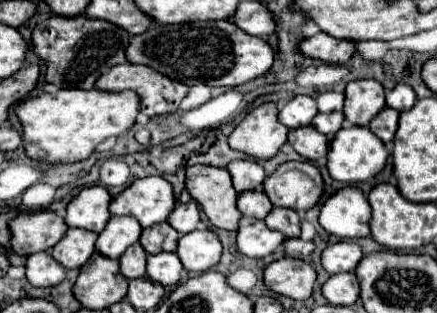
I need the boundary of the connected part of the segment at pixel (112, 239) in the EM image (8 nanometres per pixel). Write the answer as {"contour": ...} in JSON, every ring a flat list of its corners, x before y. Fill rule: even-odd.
{"contour":[[112,216,106,224,106,228,98,234,96,240,96,252,100,252,106,258,120,258,124,250,138,242,142,228,138,226,136,218,130,216]]}

